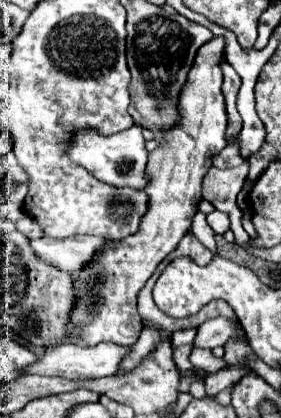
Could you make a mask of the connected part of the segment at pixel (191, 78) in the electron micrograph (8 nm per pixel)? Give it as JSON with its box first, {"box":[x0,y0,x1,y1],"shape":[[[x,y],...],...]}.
{"box":[66,37,228,347],"shape":[[[212,37],[212,41],[200,47],[200,53],[196,55],[196,61],[188,73],[188,81],[180,93],[182,121],[178,129],[172,129],[172,133],[166,133],[162,137],[164,145],[148,155],[148,165],[146,165],[148,183],[144,187],[148,195],[148,211],[144,213],[138,231],[126,239],[110,241],[108,245],[104,245],[104,249],[96,251],[96,255],[92,257],[88,265],[84,265],[84,269],[72,275],[76,297],[74,297],[74,307],[66,325],[66,331],[70,333],[72,343],[86,347],[86,345],[98,345],[98,343],[110,341],[116,345],[130,347],[140,337],[140,317],[136,313],[136,295],[144,287],[144,283],[150,279],[150,275],[156,271],[158,263],[166,255],[170,255],[178,247],[180,239],[190,231],[192,217],[198,211],[198,203],[202,201],[202,179],[212,167],[212,157],[220,153],[220,149],[224,149],[224,129],[228,123],[226,103],[220,91],[222,87],[220,63],[226,59],[224,47],[226,47],[224,37]]]}

